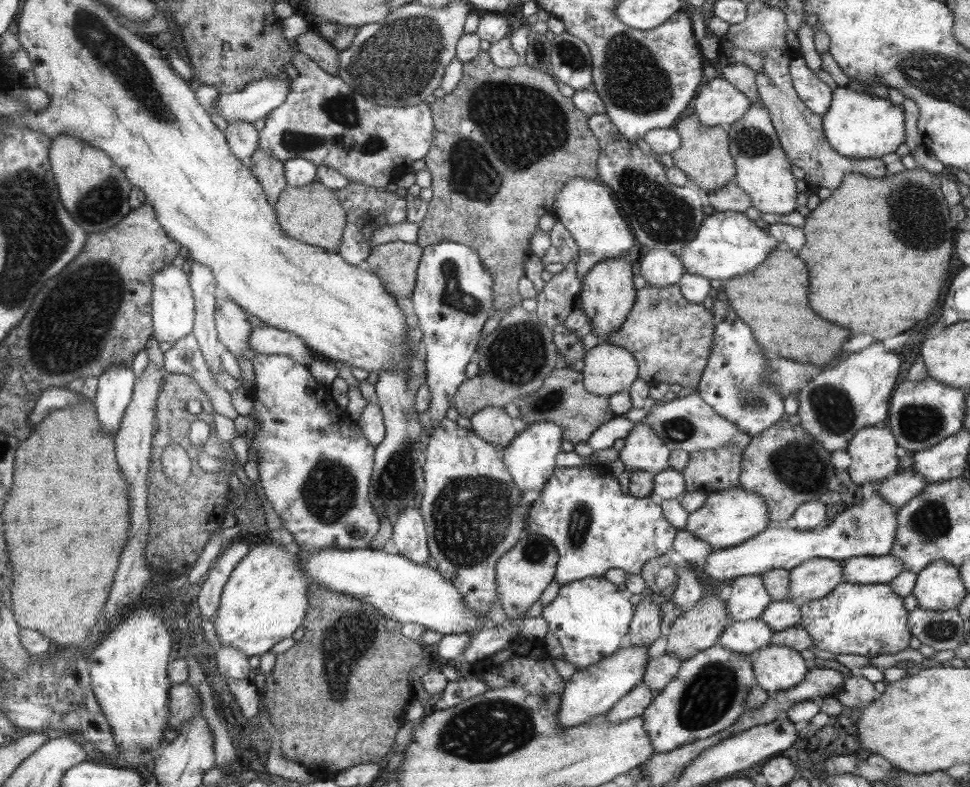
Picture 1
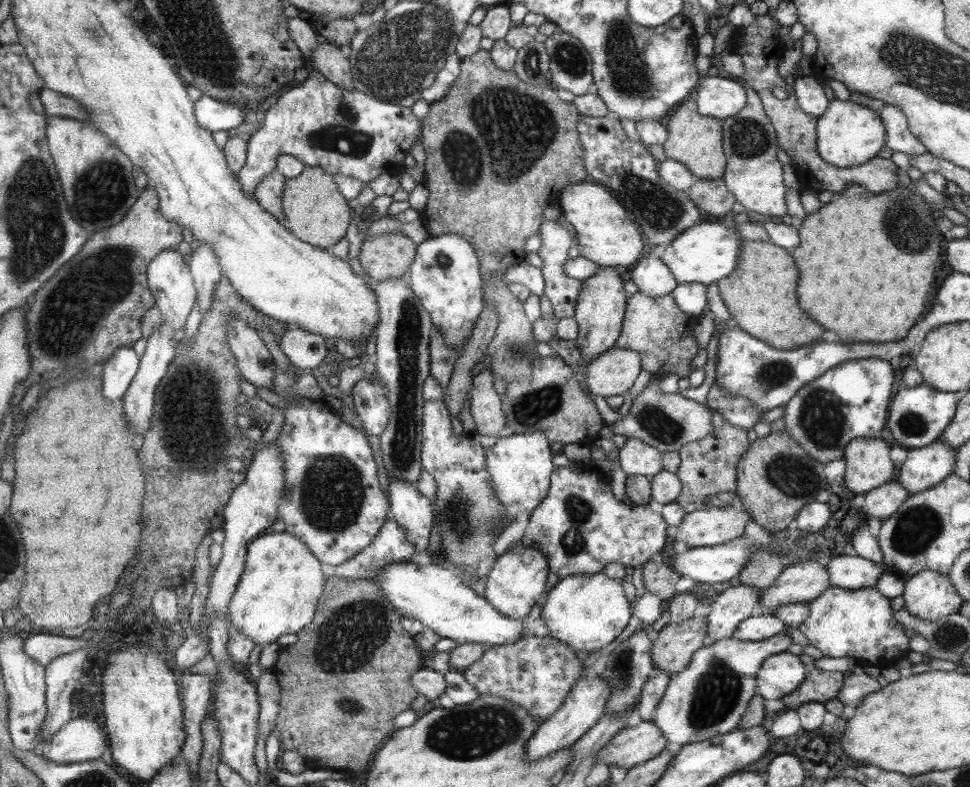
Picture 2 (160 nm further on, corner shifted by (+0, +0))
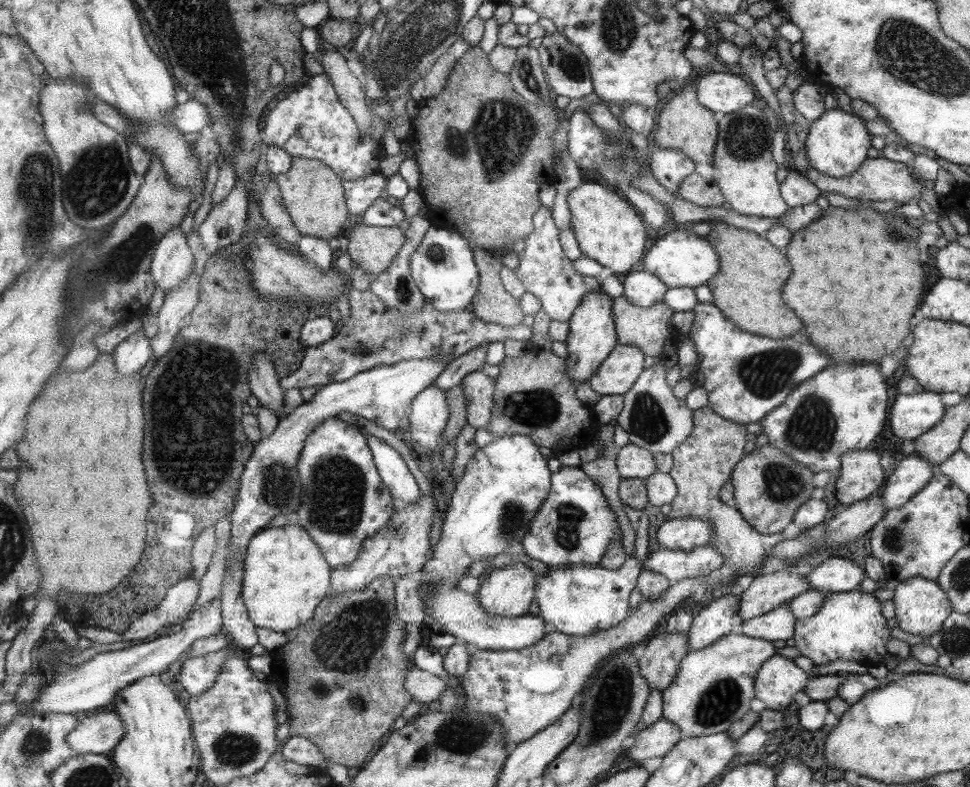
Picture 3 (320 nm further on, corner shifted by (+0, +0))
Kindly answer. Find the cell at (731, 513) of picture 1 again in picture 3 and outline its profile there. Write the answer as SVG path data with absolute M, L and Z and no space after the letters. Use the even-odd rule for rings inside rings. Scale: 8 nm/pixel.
M699 518L665 520L655 534L661 549L674 551L688 551L707 545L712 536L713 527Z

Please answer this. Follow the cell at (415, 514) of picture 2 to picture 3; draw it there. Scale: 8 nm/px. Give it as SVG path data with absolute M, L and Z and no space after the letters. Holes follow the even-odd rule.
M366 433L365 438L368 438L375 466L380 471L384 485L388 487L395 504L401 507L417 502L421 493L397 450L369 433Z

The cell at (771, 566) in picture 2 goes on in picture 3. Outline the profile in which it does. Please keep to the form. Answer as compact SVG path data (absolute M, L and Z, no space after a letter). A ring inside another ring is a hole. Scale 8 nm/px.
M709 406L692 412L692 432L670 453L673 464L668 474L676 483L676 496L670 502L670 513L666 520L699 518L709 522L709 527L713 527L713 536L708 545L723 555L723 567L733 572L741 570L743 574L755 574L767 552L761 542L761 534L749 526L735 506L727 506L720 498L723 484L729 480L732 470L744 456L746 426L721 418Z

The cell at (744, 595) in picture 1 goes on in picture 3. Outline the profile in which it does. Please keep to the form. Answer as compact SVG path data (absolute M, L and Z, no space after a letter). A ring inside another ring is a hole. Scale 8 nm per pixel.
M735 591L719 598L708 598L706 607L693 617L686 632L688 634L688 652L701 650L711 645L713 641L717 641L719 638L727 636L729 632L736 630L738 625L737 612L739 612L739 598Z

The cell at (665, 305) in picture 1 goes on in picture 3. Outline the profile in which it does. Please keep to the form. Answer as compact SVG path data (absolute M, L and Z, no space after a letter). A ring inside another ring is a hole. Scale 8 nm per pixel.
M623 295L611 299L616 341L640 347L644 356L658 356L661 360L663 340L669 336L667 322L671 307L661 302L643 308L635 306Z

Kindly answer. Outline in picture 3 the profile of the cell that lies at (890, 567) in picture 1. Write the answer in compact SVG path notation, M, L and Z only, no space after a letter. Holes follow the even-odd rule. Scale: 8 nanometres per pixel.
M829 557L814 567L804 577L809 587L811 586L815 590L820 588L821 592L825 594L827 592L849 592L858 585L863 575L865 575L863 569L859 568L854 562L843 558Z

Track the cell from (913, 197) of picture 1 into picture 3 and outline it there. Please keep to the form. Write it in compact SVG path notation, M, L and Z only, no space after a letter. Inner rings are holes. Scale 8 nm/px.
M865 203L848 210L829 205L823 211L806 227L792 232L783 252L789 262L793 262L793 274L789 274L789 282L785 282L785 302L797 310L797 318L805 322L809 342L817 342L817 346L829 354L831 364L851 360L879 365L883 356L891 356L901 346L899 340L909 334L909 318L921 302L923 270L917 262L907 262L919 260L915 252L917 232L907 228L904 218L894 216L893 211L879 213Z

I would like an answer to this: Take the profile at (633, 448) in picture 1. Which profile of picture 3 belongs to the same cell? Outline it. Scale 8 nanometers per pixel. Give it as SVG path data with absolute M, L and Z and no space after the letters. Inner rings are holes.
M627 443L617 447L615 467L622 479L639 478L646 479L656 472L656 462L651 453L644 447L638 447Z

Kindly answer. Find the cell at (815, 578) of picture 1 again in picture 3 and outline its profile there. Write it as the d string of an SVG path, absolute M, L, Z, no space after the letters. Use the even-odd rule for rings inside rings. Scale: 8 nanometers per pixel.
M793 565L766 575L757 574L747 589L737 592L737 624L769 612L807 589L809 586L806 578Z

